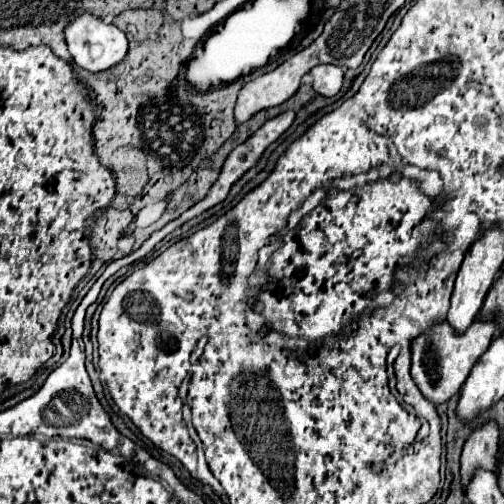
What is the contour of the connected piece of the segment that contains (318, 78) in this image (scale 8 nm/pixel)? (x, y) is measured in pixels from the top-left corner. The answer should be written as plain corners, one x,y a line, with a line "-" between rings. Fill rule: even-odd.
333,64
315,66
311,70
313,88
315,88
315,92
319,92
325,98
339,94
339,90
343,86
343,76
345,76
345,70
339,66
333,66

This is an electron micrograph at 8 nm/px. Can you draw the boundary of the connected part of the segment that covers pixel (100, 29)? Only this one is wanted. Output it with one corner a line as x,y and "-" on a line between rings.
91,12
81,14
79,18
75,18
75,22
71,22
71,26
67,26
65,42
75,64
89,72
101,72
121,62
123,56
127,54
127,44
129,44
125,34
117,26
103,24
103,20
99,20
97,16
91,16

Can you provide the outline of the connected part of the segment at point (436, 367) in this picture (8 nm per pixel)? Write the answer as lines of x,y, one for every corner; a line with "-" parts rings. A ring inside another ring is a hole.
477,318
473,326
469,326
463,334
455,334
455,330
451,330
447,320
419,334
411,344
411,360
413,360
411,376
419,386
419,390
423,392
423,396
429,398
433,404
441,404
441,402
447,402
453,394
457,394
463,382
467,380
473,364
489,348
493,334
497,332
499,332
499,326
495,326
495,322
479,322

